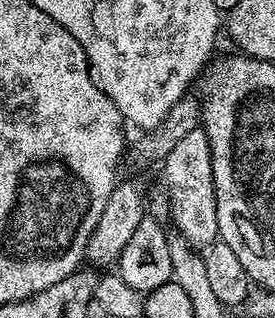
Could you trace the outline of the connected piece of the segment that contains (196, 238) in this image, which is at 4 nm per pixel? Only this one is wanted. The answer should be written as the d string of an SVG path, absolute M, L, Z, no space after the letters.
M199 128L182 137L160 163L161 185L170 201L169 221L185 242L195 248L208 248L219 241L216 220L216 188L212 180L212 152L206 131Z

